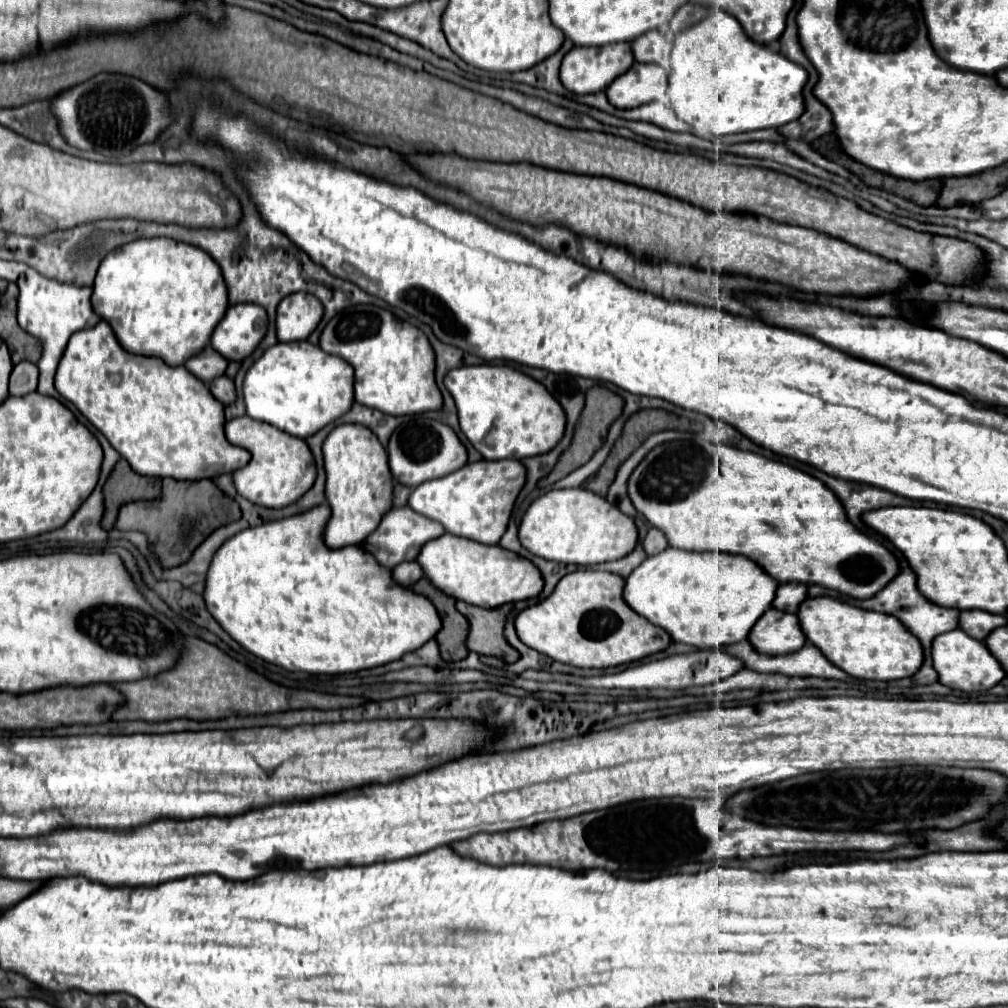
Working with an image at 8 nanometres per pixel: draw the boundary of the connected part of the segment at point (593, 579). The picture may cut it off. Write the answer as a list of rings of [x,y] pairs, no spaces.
[[[580,569],[568,573],[548,599],[524,609],[516,617],[518,637],[554,661],[574,667],[606,669],[664,651],[672,637],[628,607],[622,597],[624,583],[624,577],[608,571]]]

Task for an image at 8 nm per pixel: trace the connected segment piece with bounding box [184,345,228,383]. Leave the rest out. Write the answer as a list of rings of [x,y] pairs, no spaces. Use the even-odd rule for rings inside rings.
[[[210,345],[206,349],[202,349],[198,355],[194,355],[192,359],[188,359],[184,363],[184,367],[194,373],[200,381],[210,383],[216,377],[222,377],[228,369],[228,359],[224,359],[216,349],[212,349]]]

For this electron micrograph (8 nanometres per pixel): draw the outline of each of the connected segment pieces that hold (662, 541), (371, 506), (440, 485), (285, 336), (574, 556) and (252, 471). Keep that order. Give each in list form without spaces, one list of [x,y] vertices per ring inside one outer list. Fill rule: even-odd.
[[[652,527],[648,531],[648,535],[646,535],[646,539],[644,539],[642,545],[644,545],[644,549],[646,549],[648,555],[656,555],[656,553],[660,553],[660,551],[664,551],[668,547],[668,539],[666,539],[666,535],[662,531],[658,531],[658,529]]]
[[[338,425],[324,441],[326,465],[326,495],[332,507],[332,517],[324,531],[328,547],[360,545],[380,523],[386,511],[392,509],[394,479],[388,465],[388,453],[364,425]]]
[[[482,459],[478,463],[468,463],[446,477],[418,485],[412,491],[408,505],[414,511],[442,523],[448,533],[468,537],[484,545],[498,545],[500,537],[508,529],[514,501],[520,495],[524,483],[526,467],[518,459],[502,461]]]
[[[294,293],[282,299],[276,317],[278,341],[302,341],[318,327],[324,315],[322,303],[310,293]]]
[[[554,489],[538,497],[522,517],[520,543],[534,555],[558,563],[598,565],[616,561],[632,553],[638,543],[638,529],[634,519],[624,515],[618,507],[590,489]]]
[[[248,415],[236,417],[226,423],[226,437],[230,443],[240,445],[252,453],[250,463],[242,471],[234,471],[238,493],[252,503],[264,507],[286,507],[298,501],[298,497],[302,497],[302,493],[306,493],[314,485],[316,461],[304,439],[288,435],[284,431],[280,433],[280,429],[276,429],[274,425],[256,421]]]

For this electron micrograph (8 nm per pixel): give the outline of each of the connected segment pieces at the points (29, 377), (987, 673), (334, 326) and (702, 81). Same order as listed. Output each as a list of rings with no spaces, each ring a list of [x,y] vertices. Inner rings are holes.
[[[20,361],[10,375],[10,395],[32,393],[38,387],[38,367],[30,361]]]
[[[954,629],[950,633],[942,633],[942,637],[936,637],[934,649],[932,649],[932,659],[934,659],[934,669],[940,675],[940,683],[944,683],[952,689],[968,691],[968,693],[992,689],[1006,677],[1006,671],[996,661],[996,657],[990,653],[986,643],[962,633],[962,629]]]
[[[352,305],[338,313],[322,331],[320,347],[348,361],[356,371],[356,401],[390,415],[414,415],[442,407],[442,393],[434,379],[434,349],[428,337],[408,321],[398,321],[388,309]]]
[[[714,7],[704,21],[676,37],[668,81],[670,89],[656,101],[666,103],[688,125],[720,137],[798,119],[804,113],[802,89],[808,73],[802,65],[752,41],[734,15]]]

